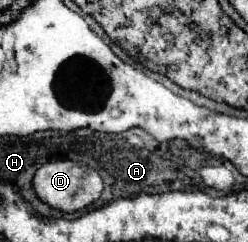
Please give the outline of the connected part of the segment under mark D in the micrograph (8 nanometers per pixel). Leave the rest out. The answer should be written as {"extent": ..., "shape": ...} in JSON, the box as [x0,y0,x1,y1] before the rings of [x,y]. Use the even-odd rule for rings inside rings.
{"extent":[33,161,103,213],"shape":[[[49,161],[37,169],[33,177],[33,189],[41,201],[47,205],[61,209],[65,213],[73,213],[85,209],[87,205],[95,203],[103,191],[103,179],[95,169],[79,167],[75,161]]]}

